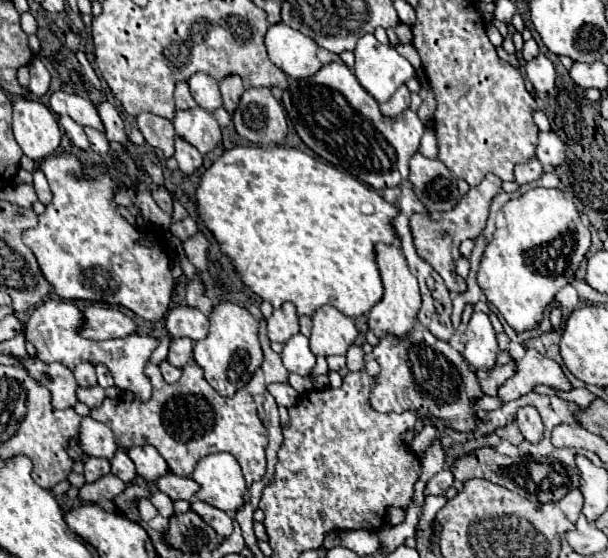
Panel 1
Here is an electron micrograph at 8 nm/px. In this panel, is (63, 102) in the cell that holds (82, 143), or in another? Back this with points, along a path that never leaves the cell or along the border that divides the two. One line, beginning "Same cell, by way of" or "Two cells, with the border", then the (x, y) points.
Two cells, with the border (58, 118), (69, 116), (76, 124), (80, 124), (83, 127)

